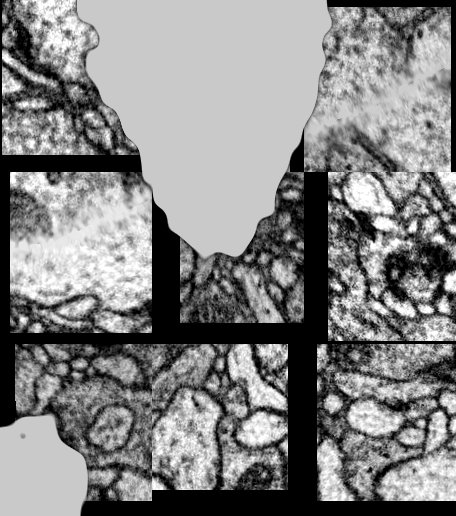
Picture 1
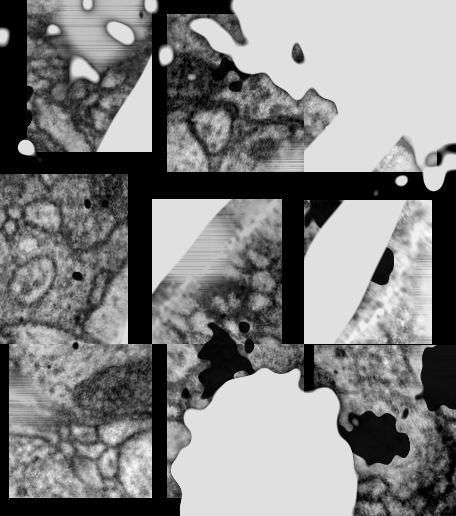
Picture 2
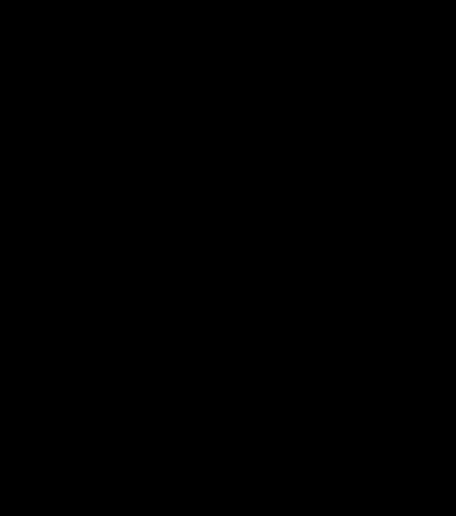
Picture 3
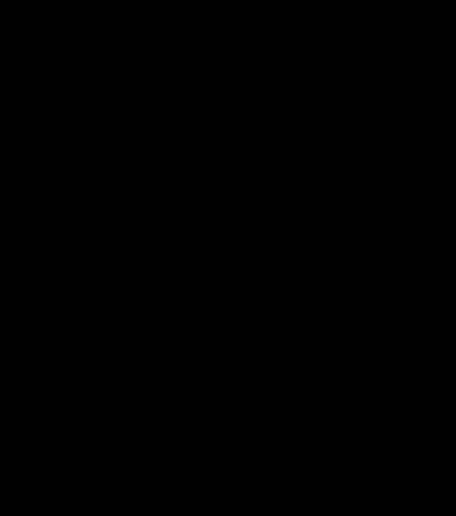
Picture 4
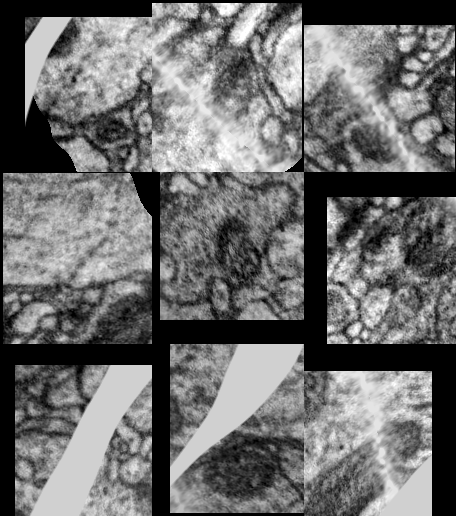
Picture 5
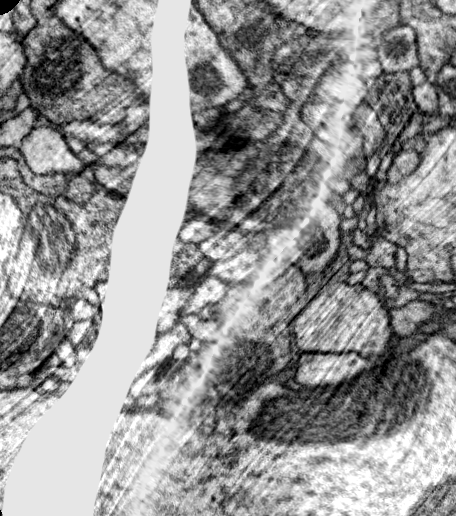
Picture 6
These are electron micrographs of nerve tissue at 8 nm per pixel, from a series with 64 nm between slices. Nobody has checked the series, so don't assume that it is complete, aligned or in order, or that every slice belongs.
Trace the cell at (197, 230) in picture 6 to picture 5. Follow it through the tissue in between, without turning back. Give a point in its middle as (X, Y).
(447, 145)

